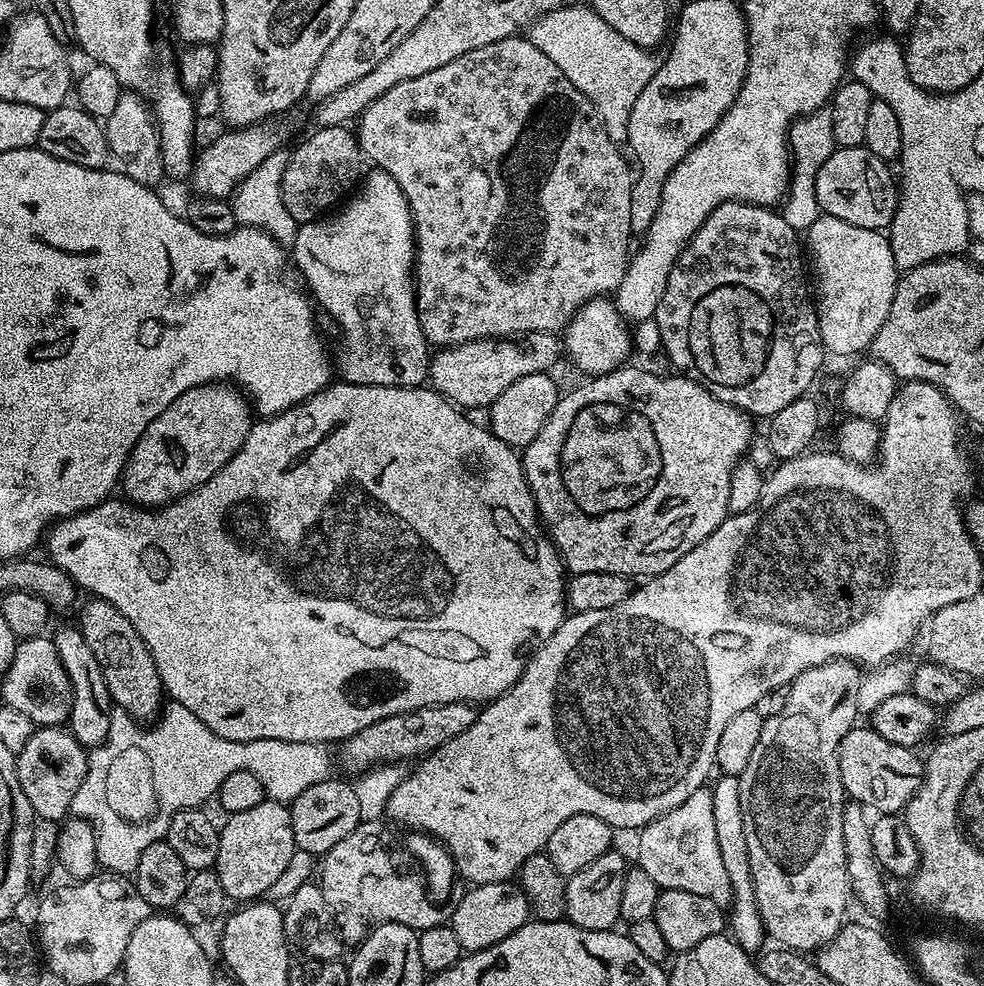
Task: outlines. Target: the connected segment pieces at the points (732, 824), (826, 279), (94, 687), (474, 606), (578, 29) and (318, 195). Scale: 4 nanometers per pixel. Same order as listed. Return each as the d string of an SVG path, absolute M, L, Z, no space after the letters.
M721 775L719 779L716 785L711 785L710 791L714 798L714 830L718 837L718 850L722 853L722 862L732 887L732 903L726 912L726 928L744 952L756 954L765 947L766 933L758 902L754 898L750 854L746 847L746 826L742 822L742 798L738 794L740 777Z
M821 214L806 233L806 252L810 257L811 275L812 272L816 275L814 303L820 327L820 341L831 355L832 352L836 356L867 353L874 342L874 334L882 330L882 322L886 322L886 314L890 314L898 279L896 259L888 245L887 235L883 231L875 232L862 226L850 226L850 222L842 222L842 218Z
M75 623L62 625L56 633L51 633L50 638L58 650L58 658L62 658L62 670L66 670L72 687L72 705L66 721L67 727L72 737L84 749L94 749L106 738L114 711L113 702L106 690L106 682L102 678L102 670L98 666L98 658L94 658L90 646L86 646L86 638L82 638Z
M329 383L327 388L323 388L309 400L303 400L302 403L295 404L293 408L288 408L277 416L257 419L246 434L242 446L234 454L234 458L230 458L230 462L226 462L226 466L222 466L222 470L218 470L214 478L202 482L202 486L198 486L193 492L186 493L179 500L165 504L159 510L145 510L123 499L120 501L116 500L117 498L109 498L100 504L95 504L86 512L79 512L77 516L65 516L63 520L55 521L46 532L47 559L58 565L70 577L77 589L84 591L85 588L93 597L110 601L132 623L134 630L138 630L142 642L146 642L154 658L154 666L158 666L158 674L162 678L165 693L175 703L186 706L190 714L206 722L206 726L210 726L214 734L222 738L230 738L230 742L281 740L282 742L310 742L327 745L328 740L336 740L335 742L349 740L351 736L382 718L396 716L399 712L417 712L422 706L449 704L450 702L467 702L483 706L497 700L503 692L510 690L510 686L514 686L514 682L518 682L518 678L528 664L534 645L537 642L548 640L550 634L554 634L554 630L558 630L558 626L564 620L566 615L566 565L546 535L540 513L536 511L536 500L532 497L532 491L524 477L524 465L517 449L502 442L483 423L475 424L468 416L471 415L465 414L451 400L445 400L439 392L428 386L387 388L381 384Z
M576 2L569 8L554 8L545 16L538 17L528 25L526 39L538 46L538 50L542 50L542 54L546 54L546 58L550 58L550 62L554 62L554 66L558 66L558 70L562 70L562 74L566 74L566 78L586 94L586 98L590 98L606 134L610 134L617 146L623 145L634 102L658 67L653 53L630 42L630 38L622 38L622 34L618 34L614 26L606 26L591 7L579 8Z
M343 124L316 128L313 136L306 137L296 149L291 149L286 174L282 174L282 202L286 202L286 210L297 225L323 217L357 187L362 176L362 153L357 133L350 129Z

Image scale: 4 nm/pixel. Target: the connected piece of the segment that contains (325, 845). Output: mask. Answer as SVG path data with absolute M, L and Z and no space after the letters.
M329 778L322 782L314 782L314 786L306 786L298 798L290 802L292 809L292 829L294 842L301 853L309 852L316 858L323 857L338 842L353 835L356 827L361 824L360 803L355 787L344 780Z

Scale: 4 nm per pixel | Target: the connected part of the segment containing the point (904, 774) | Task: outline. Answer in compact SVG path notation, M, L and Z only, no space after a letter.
M870 726L851 728L842 738L836 754L845 793L857 804L876 804L877 813L903 813L910 798L914 798L914 794L924 783L926 775L925 761L921 757L919 760L916 754L906 746L886 742L886 738L882 738L882 734L878 734Z

